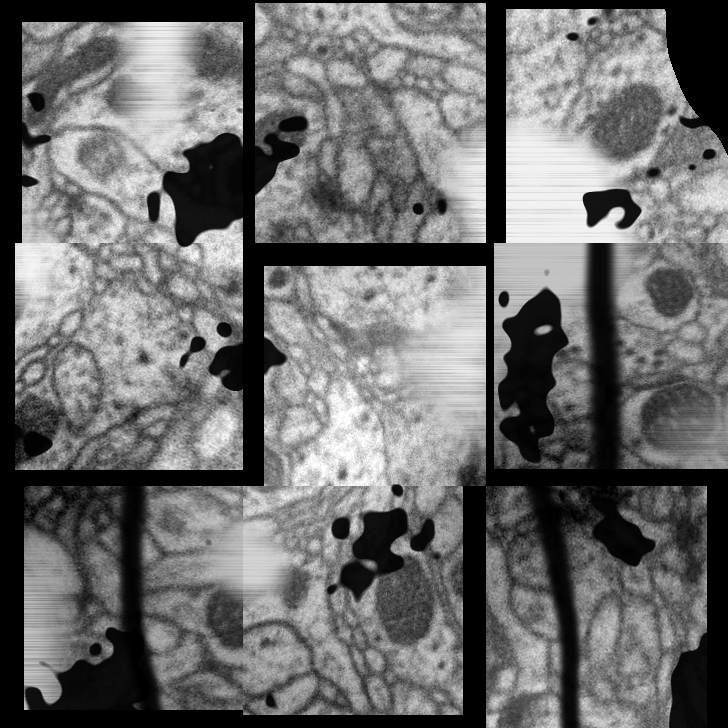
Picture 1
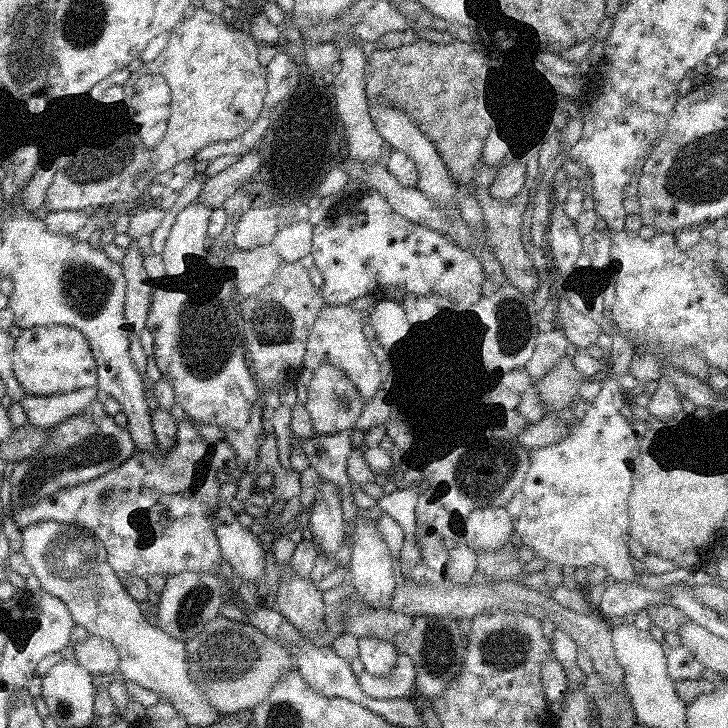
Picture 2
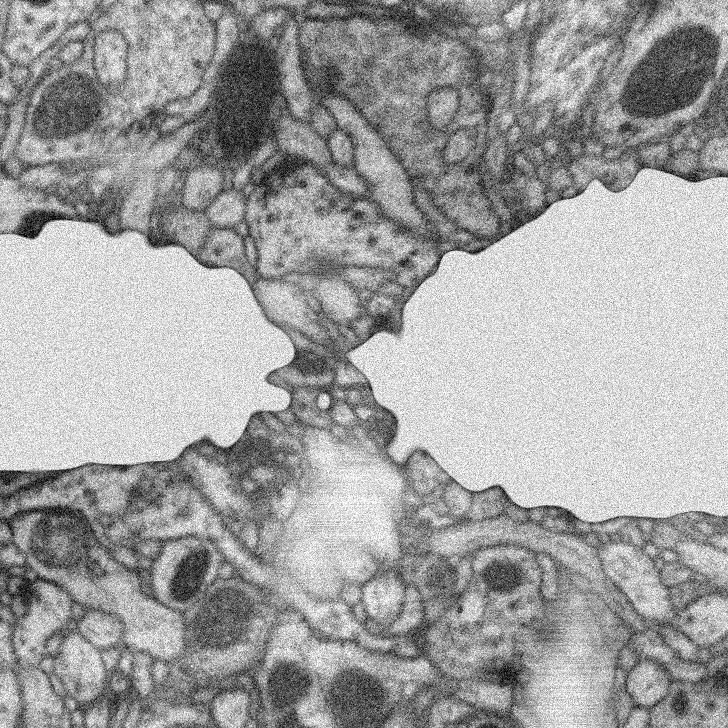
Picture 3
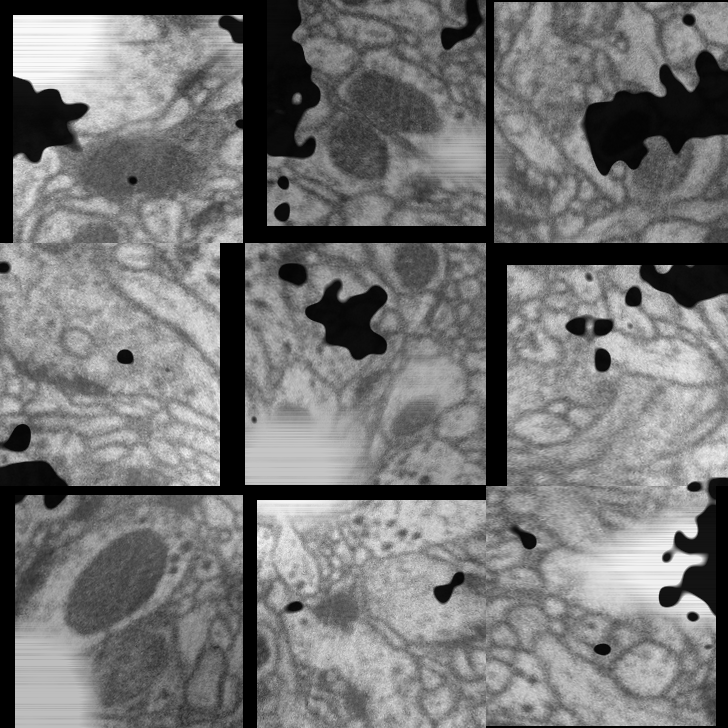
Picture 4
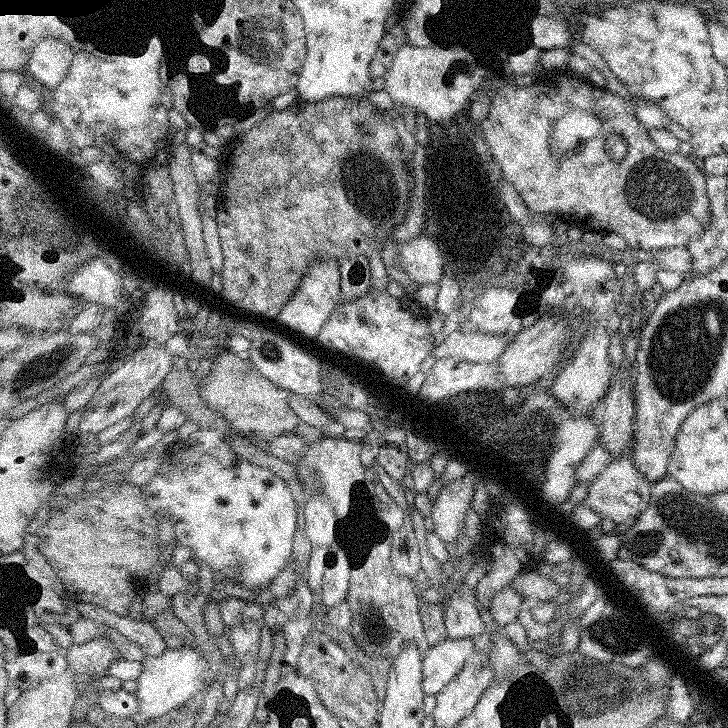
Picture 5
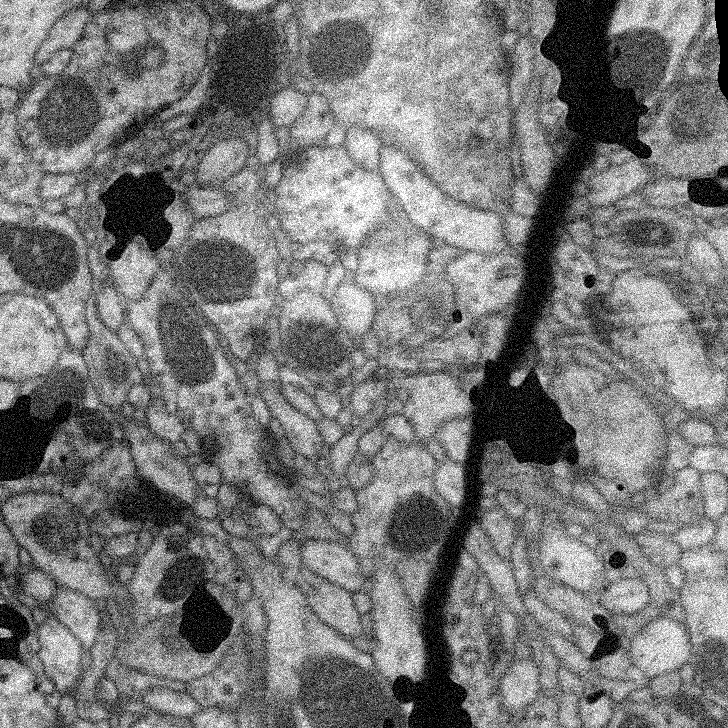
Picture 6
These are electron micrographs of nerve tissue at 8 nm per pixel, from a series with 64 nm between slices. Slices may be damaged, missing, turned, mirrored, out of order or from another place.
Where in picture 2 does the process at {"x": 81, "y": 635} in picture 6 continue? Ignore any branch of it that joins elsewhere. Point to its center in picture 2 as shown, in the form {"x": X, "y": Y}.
{"x": 100, "y": 655}

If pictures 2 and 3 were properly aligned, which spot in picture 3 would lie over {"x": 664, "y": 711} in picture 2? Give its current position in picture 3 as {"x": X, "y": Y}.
{"x": 667, "y": 612}

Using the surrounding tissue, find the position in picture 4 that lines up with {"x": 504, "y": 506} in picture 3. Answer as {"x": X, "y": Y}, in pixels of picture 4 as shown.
{"x": 548, "y": 481}

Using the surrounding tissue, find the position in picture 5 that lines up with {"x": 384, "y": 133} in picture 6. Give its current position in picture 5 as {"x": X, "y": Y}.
{"x": 332, "y": 269}

